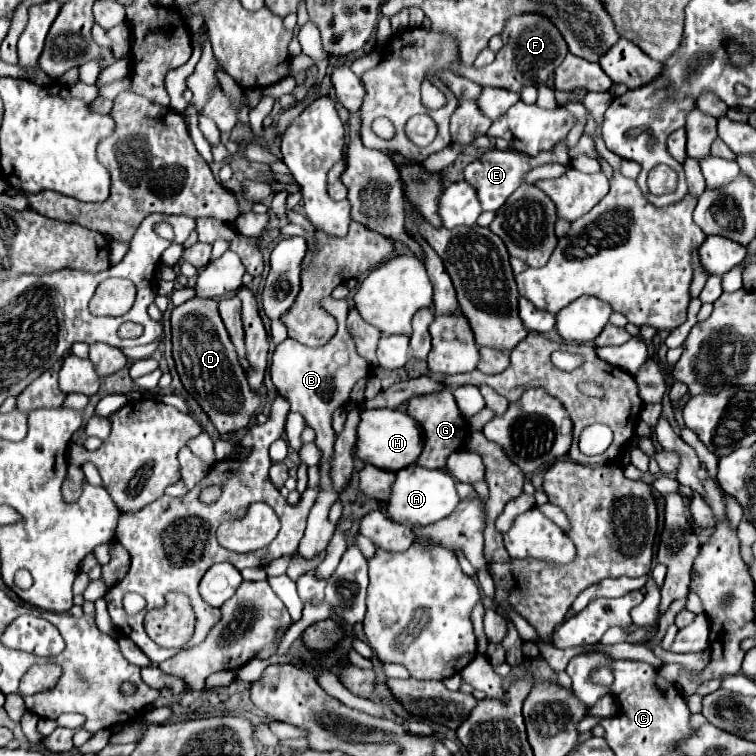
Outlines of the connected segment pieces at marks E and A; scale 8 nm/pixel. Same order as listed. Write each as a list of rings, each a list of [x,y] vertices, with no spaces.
[[[560,143],[556,147],[556,151],[552,153],[540,153],[536,157],[524,157],[518,153],[506,153],[506,151],[498,151],[498,149],[490,149],[486,153],[482,153],[476,161],[468,163],[464,169],[464,179],[468,181],[470,187],[474,187],[474,191],[478,193],[478,201],[482,205],[484,211],[498,211],[504,201],[516,191],[516,187],[522,183],[522,177],[536,165],[544,165],[544,163],[562,163],[566,165],[570,161],[568,157],[568,149],[566,143]]]
[[[408,465],[396,473],[392,483],[392,493],[388,499],[388,517],[394,523],[410,523],[410,525],[432,525],[444,517],[448,517],[458,505],[456,481],[444,469],[426,469],[420,465]]]

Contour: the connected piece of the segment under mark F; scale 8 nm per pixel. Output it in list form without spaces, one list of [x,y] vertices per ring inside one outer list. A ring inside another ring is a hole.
[[[520,13],[510,17],[510,21],[506,21],[506,29],[502,31],[502,49],[496,53],[496,61],[488,67],[476,69],[476,67],[460,67],[460,61],[456,61],[452,65],[452,71],[462,73],[462,77],[468,77],[476,83],[480,83],[482,87],[504,87],[510,91],[520,93],[520,89],[524,85],[540,85],[544,83],[552,73],[554,67],[560,65],[564,61],[564,57],[568,55],[568,45],[564,41],[564,37],[560,35],[560,31],[554,27],[554,23],[538,13]]]

